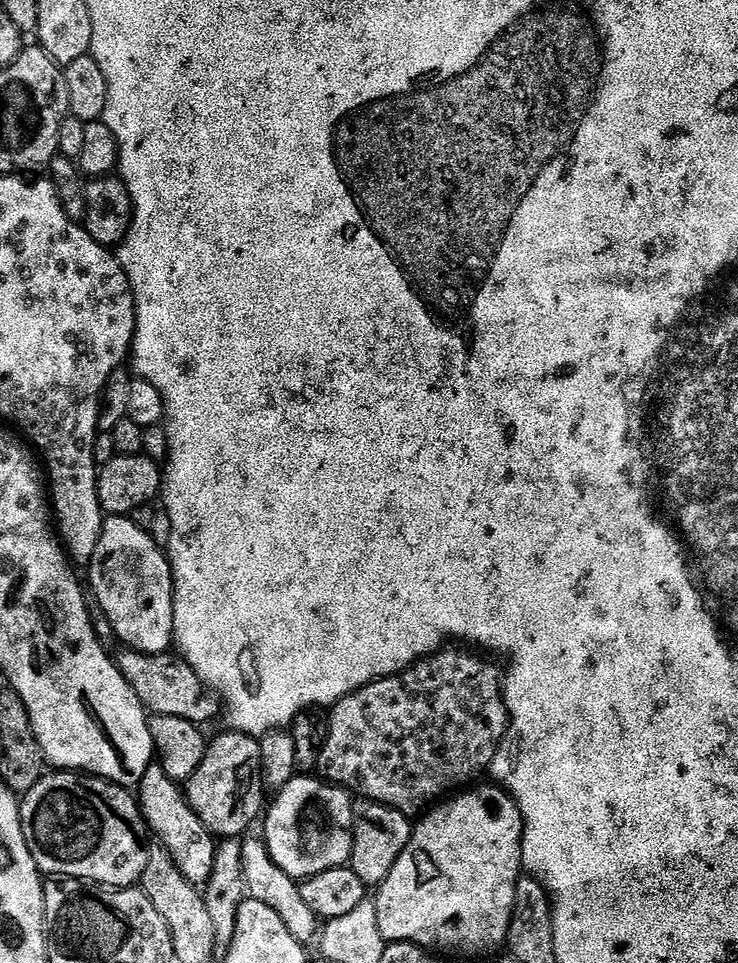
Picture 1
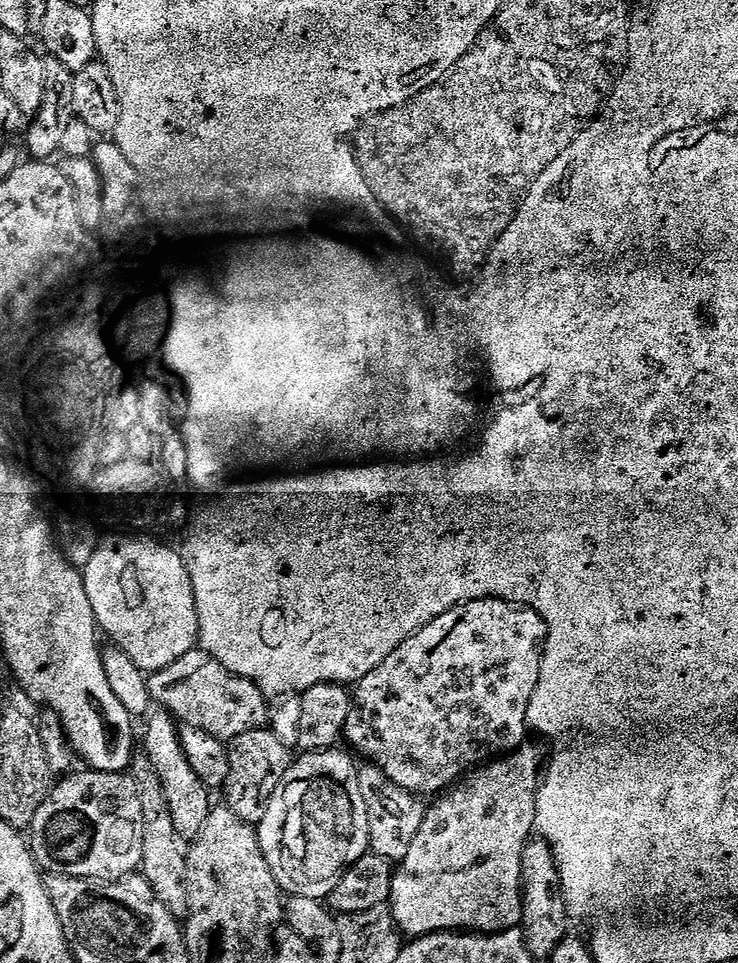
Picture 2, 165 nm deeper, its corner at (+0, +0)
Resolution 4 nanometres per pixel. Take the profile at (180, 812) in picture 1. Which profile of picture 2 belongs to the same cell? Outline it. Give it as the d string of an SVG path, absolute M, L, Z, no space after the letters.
M159 714L148 724L148 737L142 744L148 747L148 760L156 767L155 775L162 782L166 790L166 802L170 806L170 818L174 818L174 830L178 830L181 841L192 842L200 835L206 826L206 818L210 811L208 796L210 789L201 782L180 745L180 732L178 724L173 717Z

